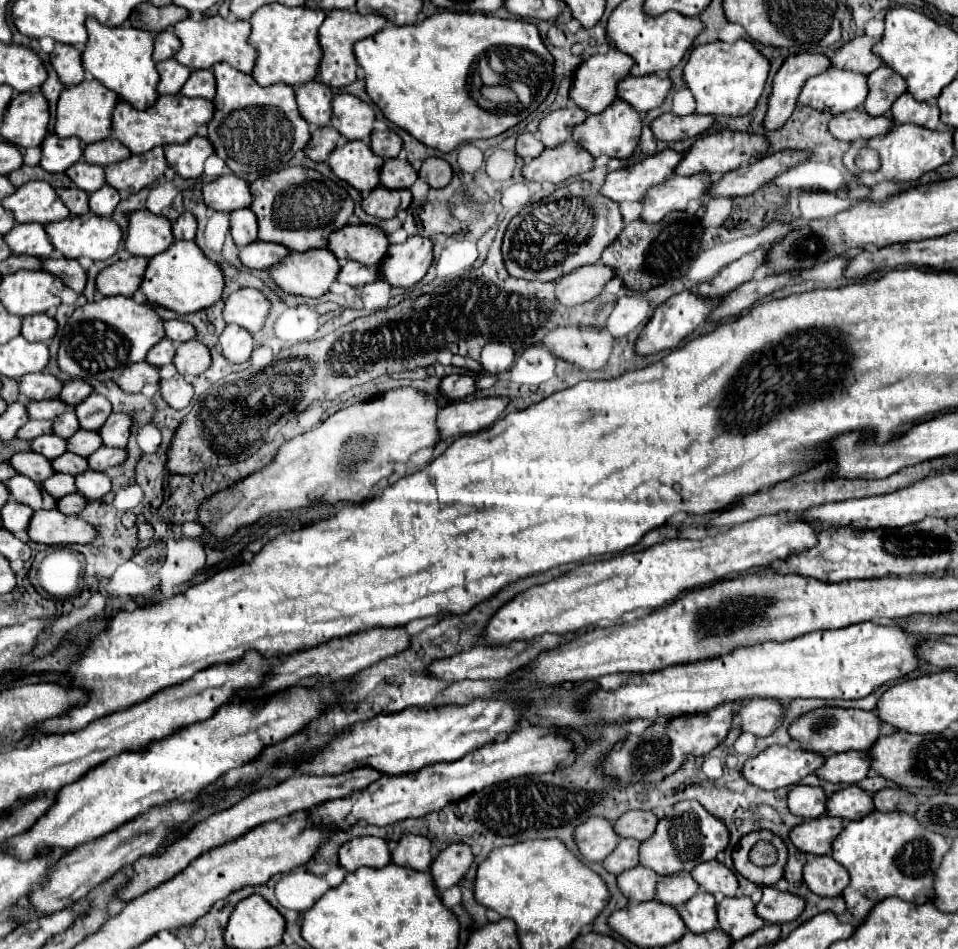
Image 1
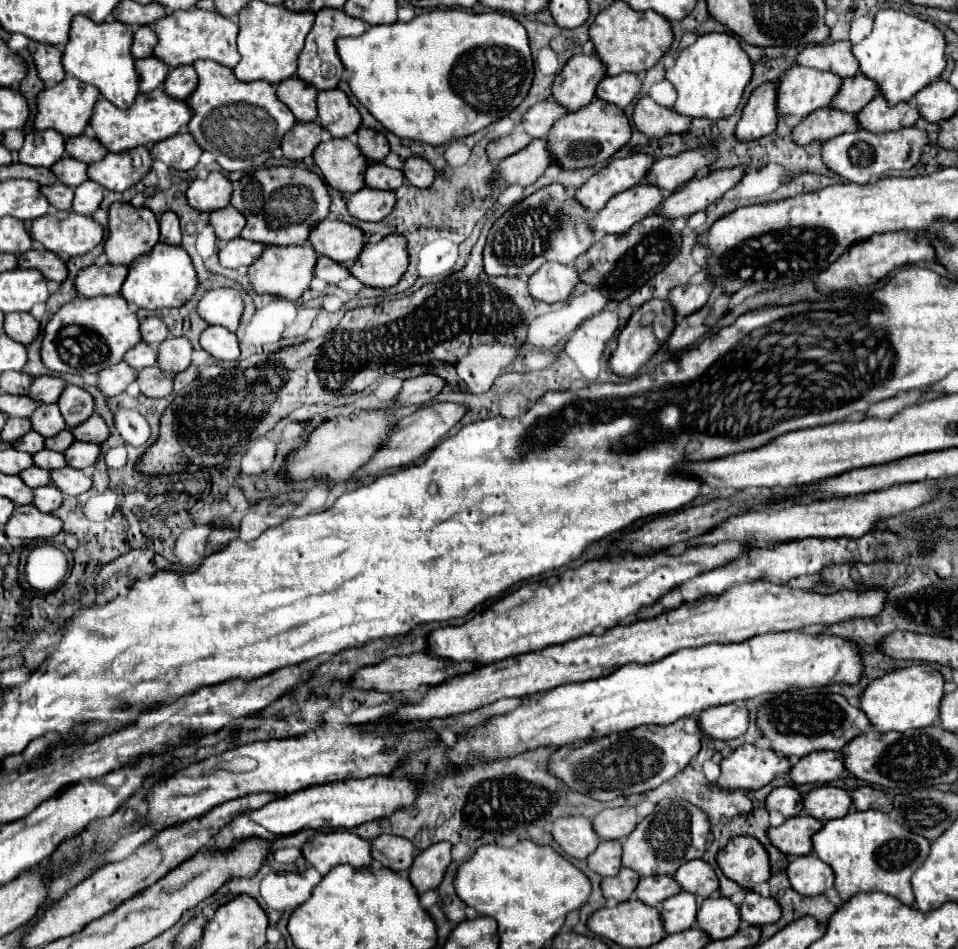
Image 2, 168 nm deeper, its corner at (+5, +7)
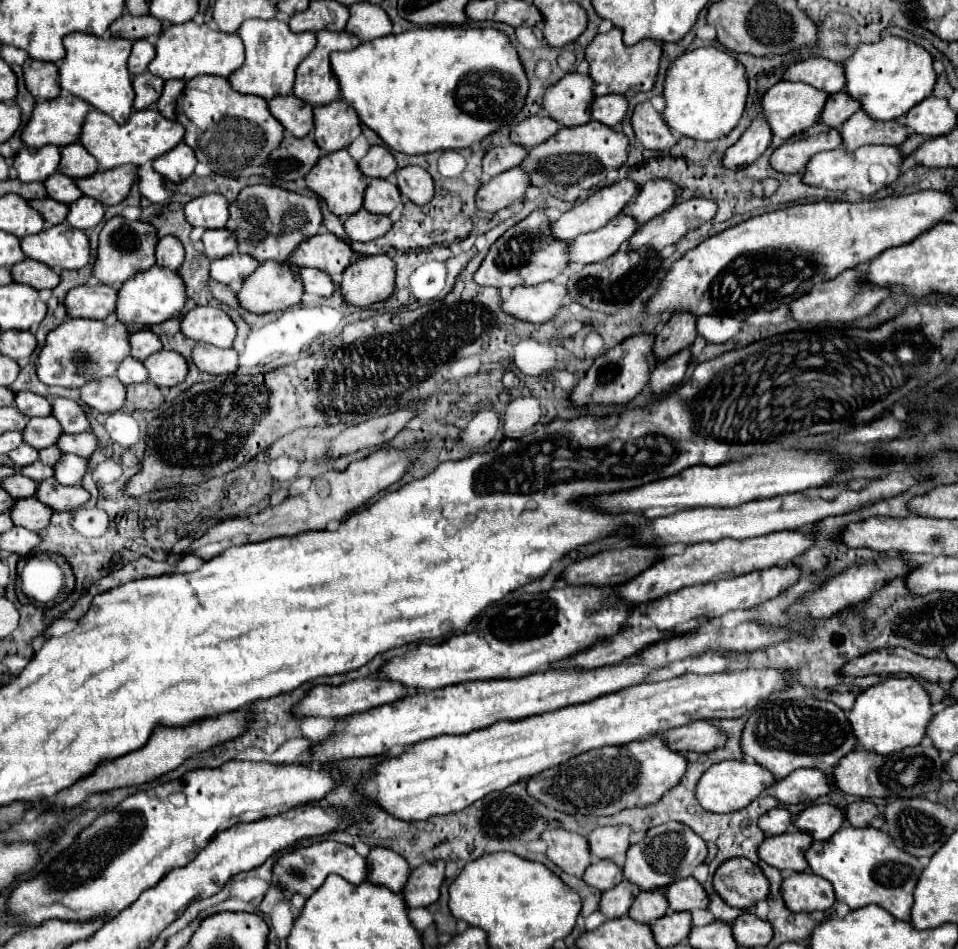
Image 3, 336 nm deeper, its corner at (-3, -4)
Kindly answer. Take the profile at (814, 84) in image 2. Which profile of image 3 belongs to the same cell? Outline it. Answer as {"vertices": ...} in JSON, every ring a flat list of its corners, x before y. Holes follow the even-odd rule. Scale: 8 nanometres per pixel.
{"vertices":[[780,80,770,90,764,92,764,96,762,96,762,112,764,112,764,118,766,118,772,134,782,138,782,140,788,140,790,136,800,134,808,126,816,124,816,114,820,114,820,110,824,108,826,98,828,96,822,90,816,90,812,86,804,86,800,82,784,82,784,80]]}

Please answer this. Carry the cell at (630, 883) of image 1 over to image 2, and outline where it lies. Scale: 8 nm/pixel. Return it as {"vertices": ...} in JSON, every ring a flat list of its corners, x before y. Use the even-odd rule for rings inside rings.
{"vertices":[[622,867,620,873,616,877,604,877,602,879,602,893,606,899,614,899,614,901,628,901,636,889,640,881,640,875,636,875,636,871]]}

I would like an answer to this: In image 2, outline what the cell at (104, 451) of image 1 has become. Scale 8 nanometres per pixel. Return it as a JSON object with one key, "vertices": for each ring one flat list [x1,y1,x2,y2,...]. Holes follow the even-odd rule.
{"vertices":[[76,441,76,443,72,443,72,447,68,447,68,451,64,455,66,455,70,467,74,467,74,469,90,469,90,467,96,465,96,461,100,457,100,445]]}

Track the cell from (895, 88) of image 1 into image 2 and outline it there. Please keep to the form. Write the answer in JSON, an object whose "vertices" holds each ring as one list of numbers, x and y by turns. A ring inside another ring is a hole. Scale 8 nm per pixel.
{"vertices":[[858,73,850,79,844,79,840,87,840,95,836,95,832,107,848,113,860,113,860,109,868,105,876,97,876,93,880,93,880,87,876,85,876,81]]}

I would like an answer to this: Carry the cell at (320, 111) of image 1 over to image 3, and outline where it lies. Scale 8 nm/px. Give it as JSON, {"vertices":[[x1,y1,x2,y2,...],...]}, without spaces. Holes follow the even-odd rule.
{"vertices":[[276,96,268,100,268,110,292,136,302,138,312,132,312,106,298,102,296,96]]}

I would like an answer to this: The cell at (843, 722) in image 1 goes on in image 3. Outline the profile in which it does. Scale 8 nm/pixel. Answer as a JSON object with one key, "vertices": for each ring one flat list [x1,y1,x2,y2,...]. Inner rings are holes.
{"vertices":[[768,698,748,712,740,748,746,758,770,770,774,778,786,778,798,768,818,768,830,774,832,766,856,748,856,740,852,738,852,728,848,726,846,714,832,702,822,702,816,698]]}

